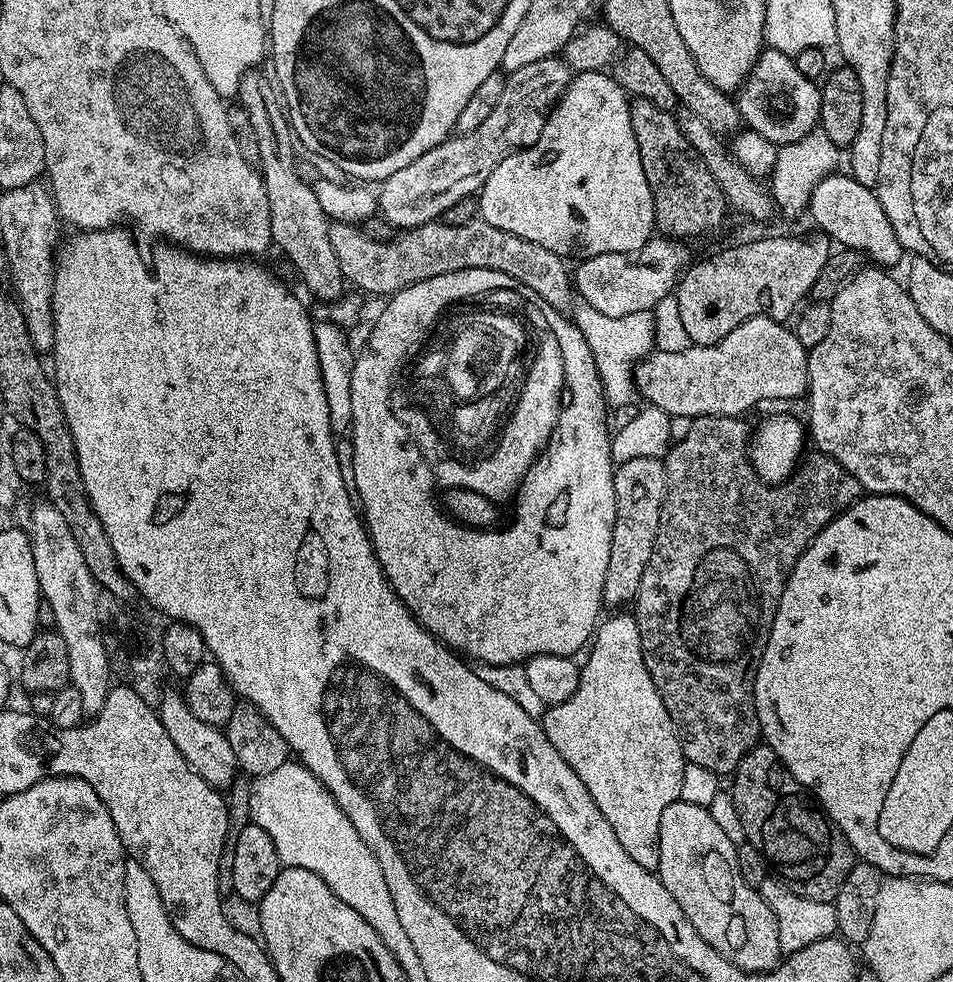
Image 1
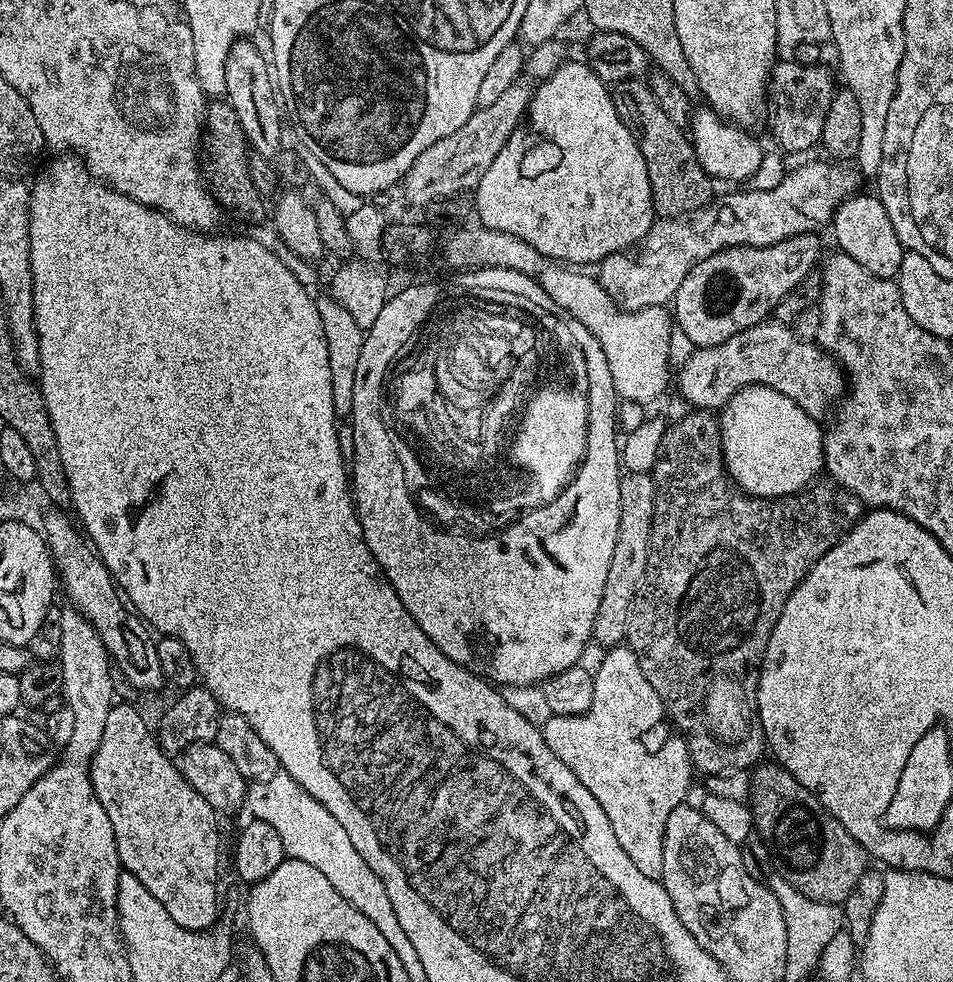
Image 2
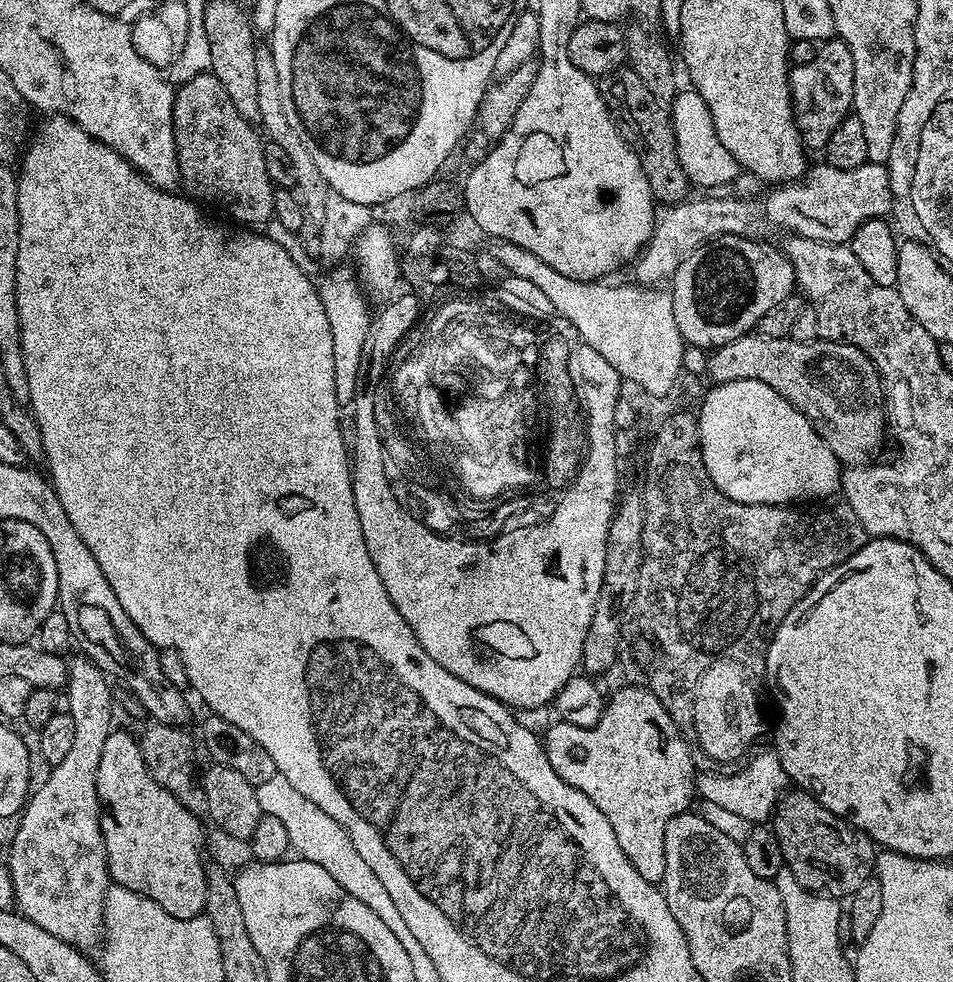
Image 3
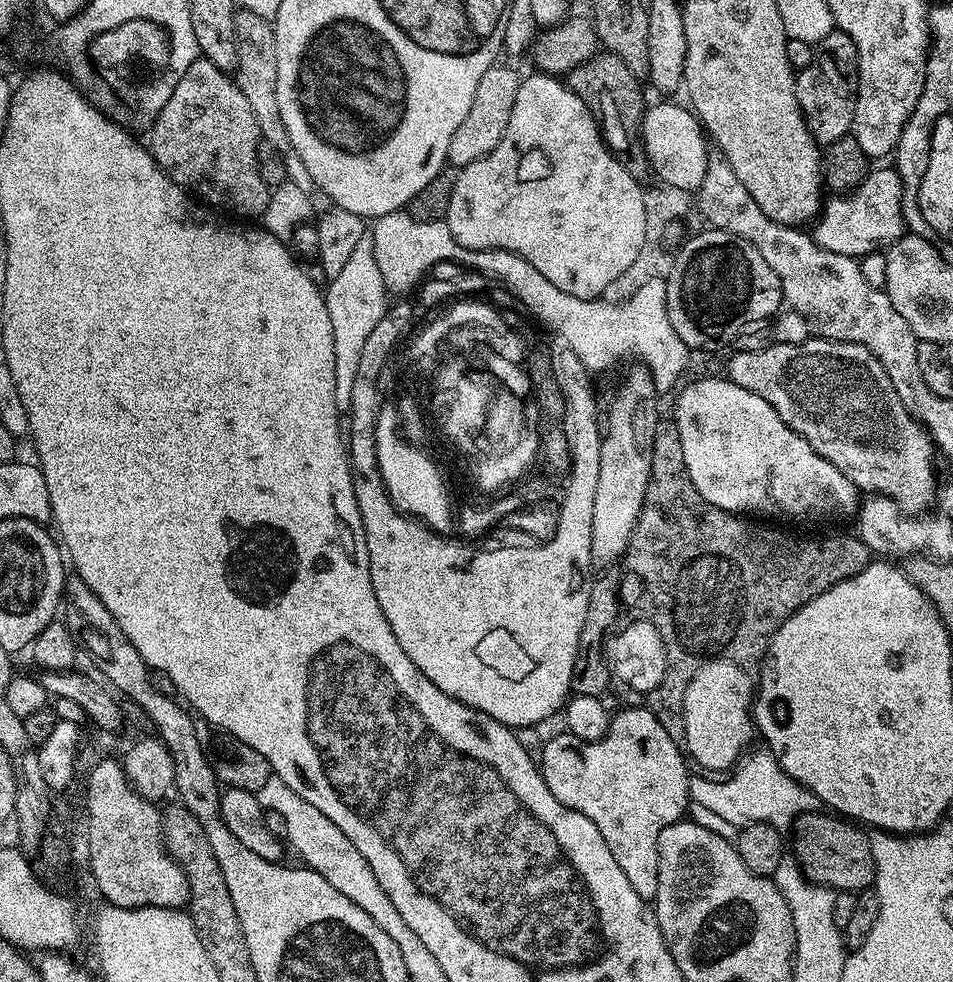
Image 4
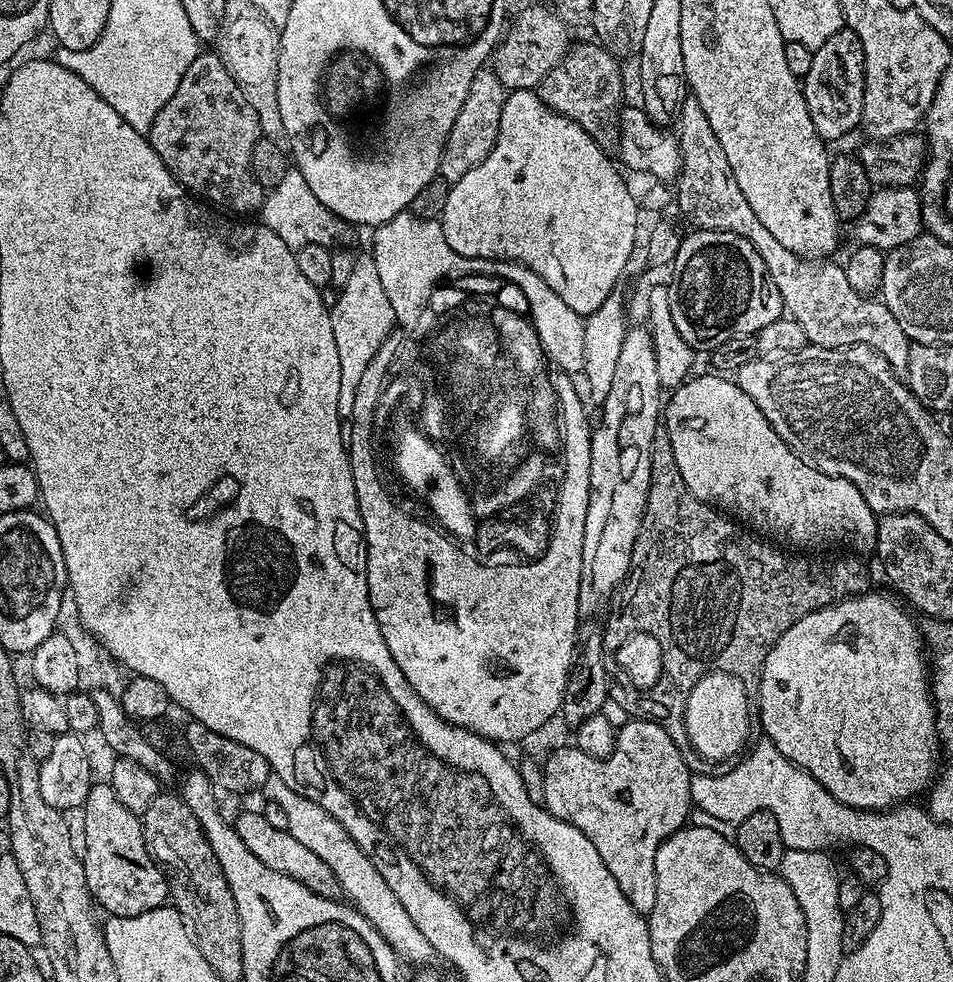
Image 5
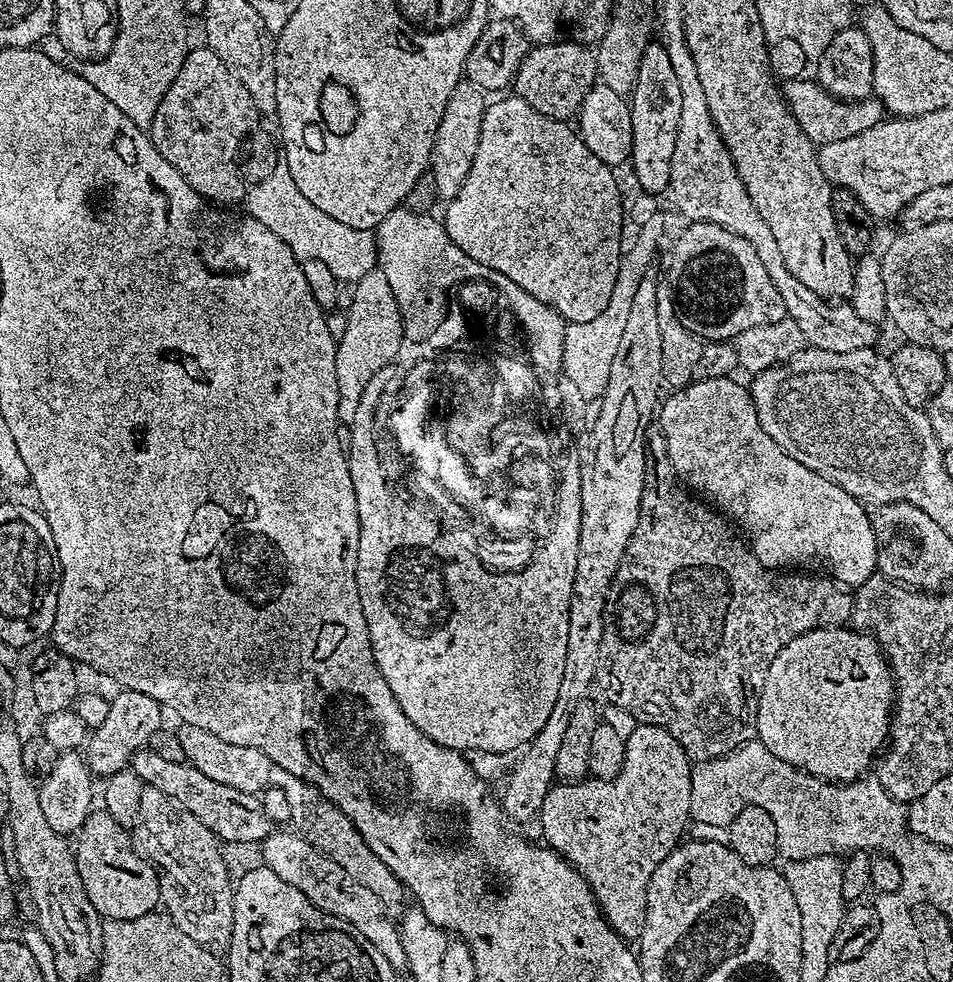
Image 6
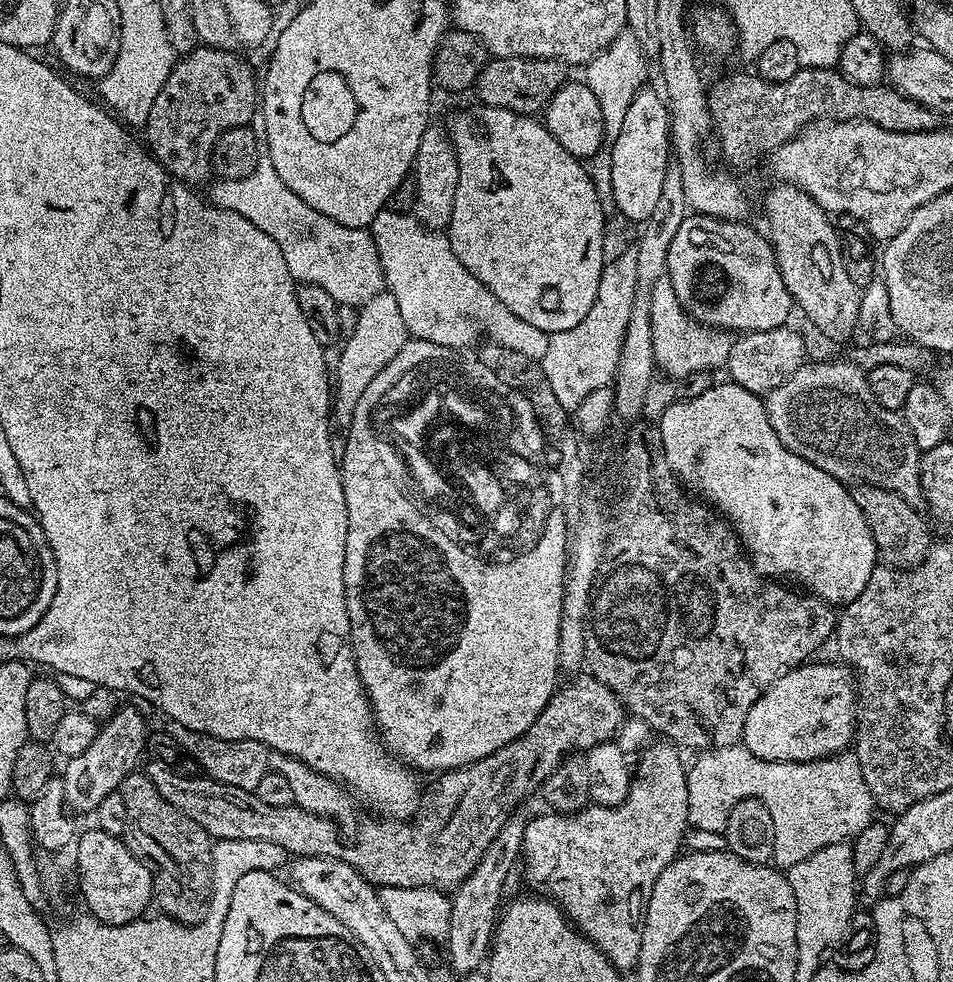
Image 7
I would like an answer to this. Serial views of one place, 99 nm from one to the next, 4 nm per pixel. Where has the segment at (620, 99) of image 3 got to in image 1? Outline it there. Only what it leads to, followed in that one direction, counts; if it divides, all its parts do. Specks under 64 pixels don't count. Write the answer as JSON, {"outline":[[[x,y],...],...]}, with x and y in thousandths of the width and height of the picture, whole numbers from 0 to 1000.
{"outline":[[[671,100],[660,105],[659,111],[661,128],[665,128],[665,141],[674,161],[674,173],[678,173],[678,185],[682,185],[682,198],[686,202],[687,235],[703,244],[723,246],[758,231],[766,209],[749,177],[745,177],[738,161],[709,127],[708,117],[700,110],[692,110],[686,104]]]}

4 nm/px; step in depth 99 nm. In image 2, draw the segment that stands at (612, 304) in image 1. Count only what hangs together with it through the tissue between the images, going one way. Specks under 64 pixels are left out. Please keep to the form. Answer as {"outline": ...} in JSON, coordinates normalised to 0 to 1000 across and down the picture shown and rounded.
{"outline":[[[856,163],[853,167],[844,167],[841,171],[833,172],[811,191],[785,191],[782,196],[764,196],[761,200],[752,199],[742,210],[724,220],[689,223],[671,246],[662,248],[656,257],[645,257],[630,266],[627,284],[632,295],[636,295],[647,314],[654,314],[657,318],[678,316],[682,312],[697,312],[708,307],[711,291],[716,291],[716,283],[720,283],[720,279],[724,279],[724,275],[732,271],[732,267],[745,263],[745,259],[753,259],[759,253],[770,251],[812,251],[812,246],[821,246],[826,240],[859,237],[860,232],[868,233],[872,229],[873,221],[877,219],[877,212],[899,195],[899,176],[893,170],[865,163]]]}

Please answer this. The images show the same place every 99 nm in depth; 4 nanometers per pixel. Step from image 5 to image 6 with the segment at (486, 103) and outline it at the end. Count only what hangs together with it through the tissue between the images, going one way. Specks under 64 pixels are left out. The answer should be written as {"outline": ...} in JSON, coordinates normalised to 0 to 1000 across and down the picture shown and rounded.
{"outline":[[[484,81],[473,94],[472,103],[464,114],[464,121],[456,133],[455,146],[449,161],[449,181],[453,184],[455,197],[466,206],[480,200],[485,185],[492,177],[501,156],[502,141],[505,136],[505,122],[508,119],[510,102],[507,95],[490,81]]]}

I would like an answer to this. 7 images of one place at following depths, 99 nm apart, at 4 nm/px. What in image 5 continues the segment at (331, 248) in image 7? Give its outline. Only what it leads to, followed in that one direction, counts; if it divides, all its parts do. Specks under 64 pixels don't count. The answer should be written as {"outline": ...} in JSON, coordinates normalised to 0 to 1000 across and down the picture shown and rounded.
{"outline":[[[310,169],[303,170],[302,176],[280,192],[277,210],[271,220],[280,232],[288,234],[288,238],[296,242],[296,246],[300,246],[300,251],[308,255],[321,248],[352,249],[352,244],[363,235],[361,225],[346,214],[342,214],[342,210],[338,210],[334,202],[329,202],[329,193],[321,189],[321,181],[317,181]]]}

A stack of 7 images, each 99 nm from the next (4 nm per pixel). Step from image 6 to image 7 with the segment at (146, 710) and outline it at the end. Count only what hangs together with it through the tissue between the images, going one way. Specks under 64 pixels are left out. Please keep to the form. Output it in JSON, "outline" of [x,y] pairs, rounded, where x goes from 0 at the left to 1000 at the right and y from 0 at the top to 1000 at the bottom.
{"outline":[[[126,719],[114,733],[104,738],[99,756],[86,764],[86,768],[75,771],[65,787],[72,824],[77,828],[100,828],[103,817],[111,813],[111,809],[123,805],[126,797],[144,785],[148,777],[147,769],[151,766],[151,753],[155,749],[155,741],[151,738],[151,729],[143,721]]]}

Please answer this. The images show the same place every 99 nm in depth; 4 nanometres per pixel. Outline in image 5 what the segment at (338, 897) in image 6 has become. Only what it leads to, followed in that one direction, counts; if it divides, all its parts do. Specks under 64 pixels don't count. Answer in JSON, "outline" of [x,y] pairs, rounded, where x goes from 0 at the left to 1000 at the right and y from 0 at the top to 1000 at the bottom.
{"outline":[[[276,826],[252,827],[246,831],[246,838],[250,853],[254,853],[258,866],[262,866],[262,870],[267,870],[271,878],[283,882],[283,886],[292,886],[292,890],[300,890],[300,894],[308,894],[308,898],[317,898],[317,902],[329,906],[329,910],[335,912],[353,914],[358,911],[357,898],[350,892],[350,886],[346,886],[346,882],[342,882],[342,878],[338,878],[334,870],[327,869],[322,862],[317,862],[317,857],[313,857],[308,849],[283,841],[283,837],[279,837]]]}

